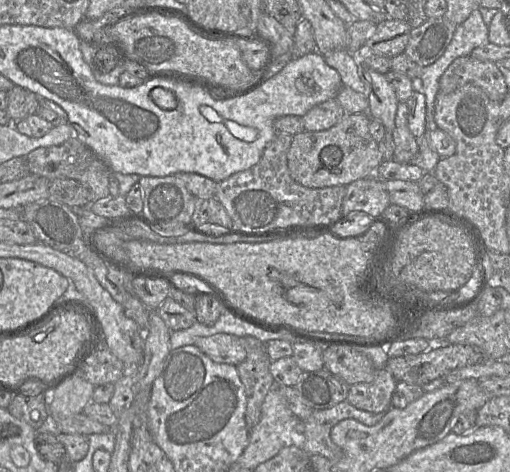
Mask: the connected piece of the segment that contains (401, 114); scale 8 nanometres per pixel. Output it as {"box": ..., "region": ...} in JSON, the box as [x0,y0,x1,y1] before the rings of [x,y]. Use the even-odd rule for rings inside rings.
{"box":[393,102,418,164],"region":[[[399,102],[397,106],[393,142],[393,160],[400,164],[409,164],[418,152],[418,143],[408,127],[408,106],[405,102]]]}

